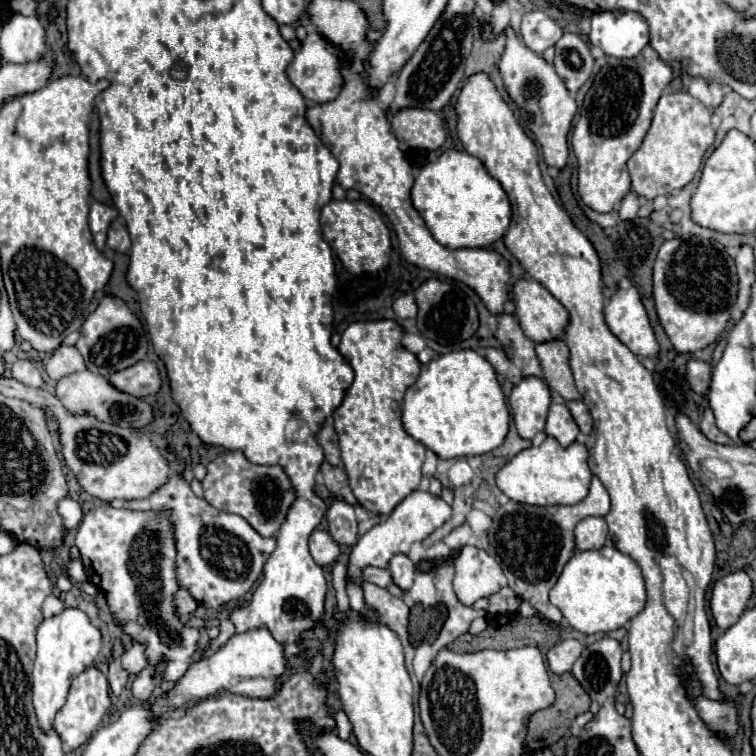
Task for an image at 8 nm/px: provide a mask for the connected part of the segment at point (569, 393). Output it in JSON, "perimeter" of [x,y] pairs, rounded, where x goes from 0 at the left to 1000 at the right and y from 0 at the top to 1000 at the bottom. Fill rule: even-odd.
{"perimeter":[[[730,450],[709,458],[712,476],[720,487],[720,500],[725,511],[738,519],[749,532],[751,529],[767,529],[767,519],[759,511],[757,489],[754,489],[754,463],[749,452],[743,450]]]}

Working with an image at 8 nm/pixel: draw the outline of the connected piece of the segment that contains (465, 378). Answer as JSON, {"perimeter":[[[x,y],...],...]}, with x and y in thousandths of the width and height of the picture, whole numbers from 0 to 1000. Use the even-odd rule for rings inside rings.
{"perimeter":[[[603,463],[558,481],[550,508],[537,516],[532,558],[534,569],[577,603],[608,606],[659,593],[672,571],[675,548],[651,481],[627,463]]]}

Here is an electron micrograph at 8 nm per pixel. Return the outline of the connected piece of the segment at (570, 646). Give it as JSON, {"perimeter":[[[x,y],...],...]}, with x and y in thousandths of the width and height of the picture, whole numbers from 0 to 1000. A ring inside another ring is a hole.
{"perimeter":[[[749,844],[741,852],[735,852],[733,857],[725,860],[722,870],[725,870],[725,881],[733,892],[746,892],[757,886],[757,878],[762,876],[762,870],[770,865],[770,852],[759,844]]]}

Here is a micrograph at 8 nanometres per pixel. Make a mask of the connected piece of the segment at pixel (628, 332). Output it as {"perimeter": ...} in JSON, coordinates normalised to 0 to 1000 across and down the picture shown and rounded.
{"perimeter":[[[815,384],[799,407],[802,429],[810,442],[841,471],[870,471],[870,452],[844,384]]]}

